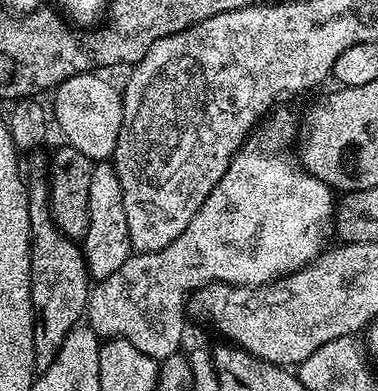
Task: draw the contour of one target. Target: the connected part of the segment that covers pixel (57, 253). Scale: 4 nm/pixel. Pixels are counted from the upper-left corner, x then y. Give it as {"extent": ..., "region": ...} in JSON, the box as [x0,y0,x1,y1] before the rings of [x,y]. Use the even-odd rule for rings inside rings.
{"extent":[26,159,90,372],"region":[[[36,159],[32,163],[32,175],[26,186],[28,189],[28,212],[30,213],[30,233],[32,234],[32,256],[30,265],[30,289],[32,290],[32,313],[34,322],[34,357],[37,372],[46,370],[55,361],[55,355],[66,341],[67,334],[85,318],[90,294],[90,276],[84,260],[81,244],[75,239],[67,239],[52,220],[52,210],[48,207],[48,181],[45,178],[45,160]]]}

